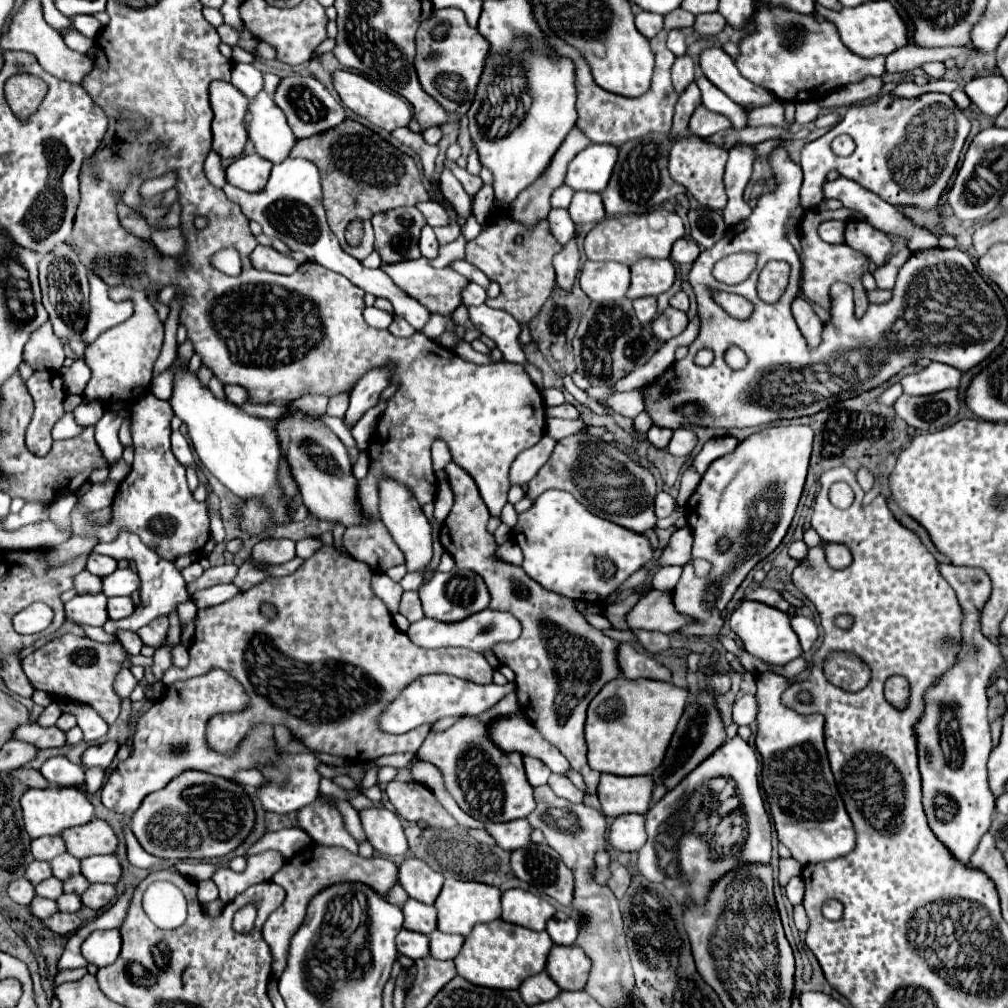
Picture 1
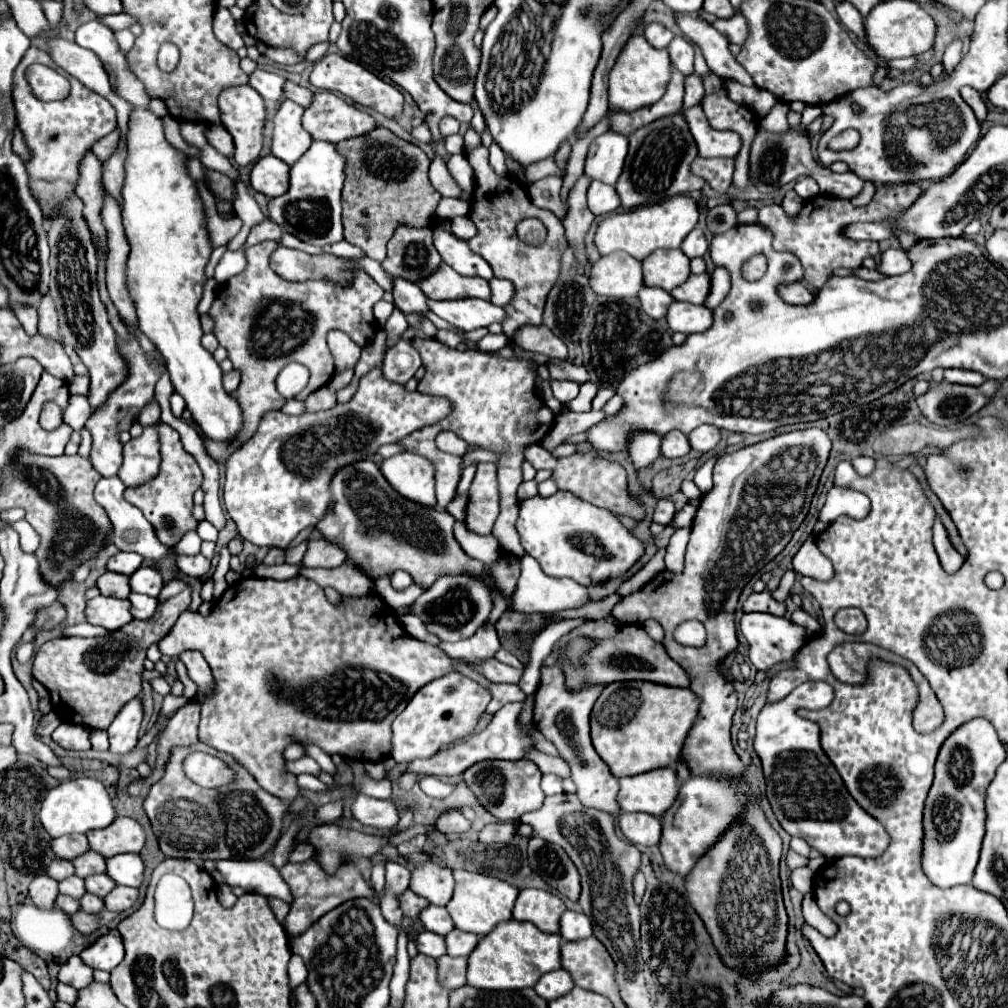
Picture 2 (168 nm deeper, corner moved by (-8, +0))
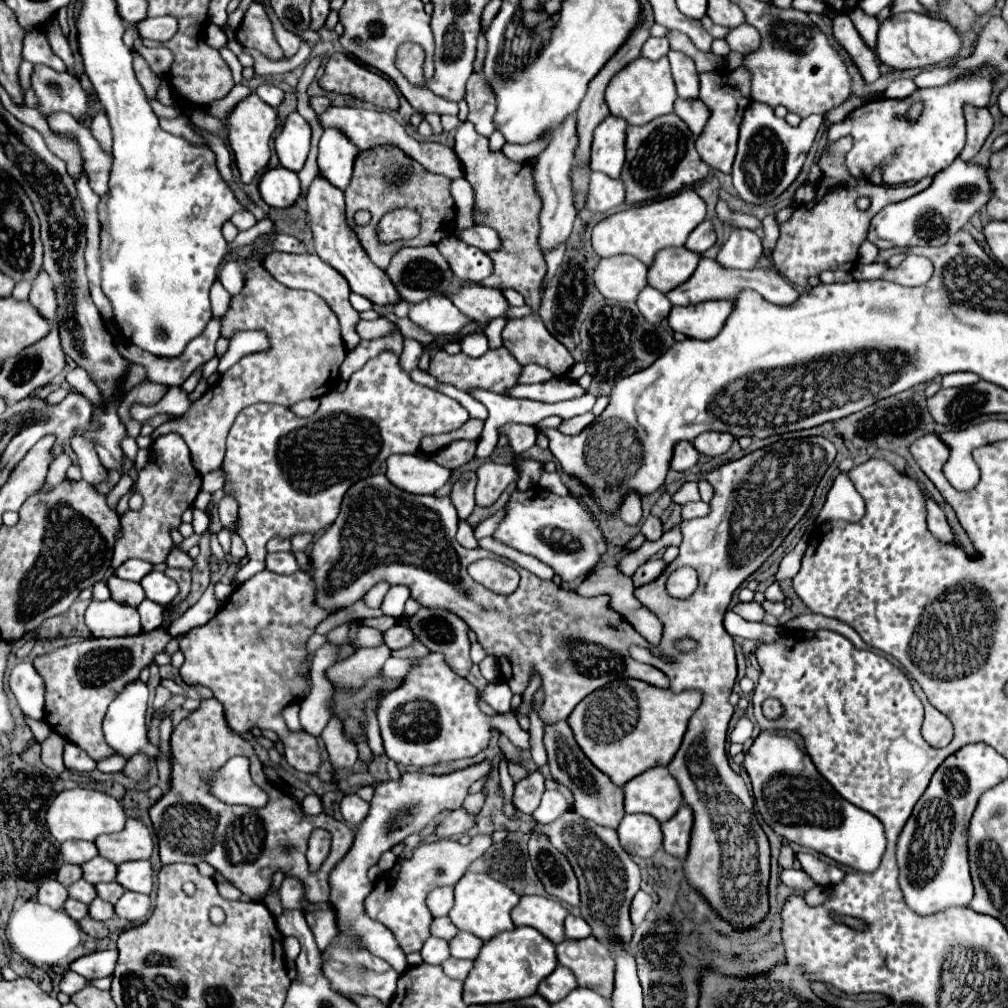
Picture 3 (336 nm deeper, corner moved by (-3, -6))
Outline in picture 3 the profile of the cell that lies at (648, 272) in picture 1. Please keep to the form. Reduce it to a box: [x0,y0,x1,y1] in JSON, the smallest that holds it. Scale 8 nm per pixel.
[648,245,700,293]

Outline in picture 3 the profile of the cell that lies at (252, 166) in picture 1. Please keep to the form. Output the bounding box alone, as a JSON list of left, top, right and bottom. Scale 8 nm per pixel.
[260,167,302,207]

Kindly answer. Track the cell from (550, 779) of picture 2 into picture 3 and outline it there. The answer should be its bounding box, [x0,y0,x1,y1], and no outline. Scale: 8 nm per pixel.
[532,791,572,825]

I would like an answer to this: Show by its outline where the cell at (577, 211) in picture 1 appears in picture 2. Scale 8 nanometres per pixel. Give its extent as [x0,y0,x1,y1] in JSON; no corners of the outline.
[587,181,619,215]

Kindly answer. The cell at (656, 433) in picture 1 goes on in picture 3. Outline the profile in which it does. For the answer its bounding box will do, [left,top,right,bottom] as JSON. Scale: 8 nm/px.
[670,441,700,471]

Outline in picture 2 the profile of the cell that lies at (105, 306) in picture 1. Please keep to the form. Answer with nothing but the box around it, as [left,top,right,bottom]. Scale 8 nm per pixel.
[77,151,109,259]

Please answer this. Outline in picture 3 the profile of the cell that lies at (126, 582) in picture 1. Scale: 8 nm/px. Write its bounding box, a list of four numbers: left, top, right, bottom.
[140,571,178,605]

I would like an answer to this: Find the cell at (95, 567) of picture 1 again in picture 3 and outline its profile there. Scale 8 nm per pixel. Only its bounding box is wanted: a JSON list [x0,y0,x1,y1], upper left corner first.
[116,559,152,581]

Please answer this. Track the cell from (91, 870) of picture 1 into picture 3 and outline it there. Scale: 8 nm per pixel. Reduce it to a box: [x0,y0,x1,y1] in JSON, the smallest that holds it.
[116,861,154,895]

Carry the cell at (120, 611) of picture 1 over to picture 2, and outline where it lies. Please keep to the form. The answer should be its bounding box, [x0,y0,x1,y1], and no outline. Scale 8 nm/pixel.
[129,593,157,619]

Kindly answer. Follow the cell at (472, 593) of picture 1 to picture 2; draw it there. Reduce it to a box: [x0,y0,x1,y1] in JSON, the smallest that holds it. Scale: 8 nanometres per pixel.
[411,575,493,641]

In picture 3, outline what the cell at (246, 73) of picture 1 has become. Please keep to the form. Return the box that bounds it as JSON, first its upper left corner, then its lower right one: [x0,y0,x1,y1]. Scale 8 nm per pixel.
[256,83,284,107]

